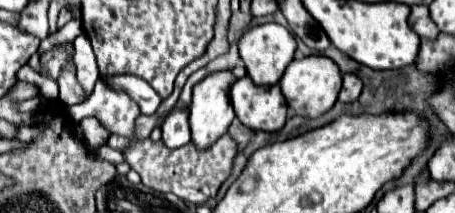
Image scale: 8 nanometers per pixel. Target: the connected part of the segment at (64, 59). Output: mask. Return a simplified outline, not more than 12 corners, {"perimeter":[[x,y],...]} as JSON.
{"perimeter":[[71,42],[41,56],[41,74],[57,81],[73,66]]}

